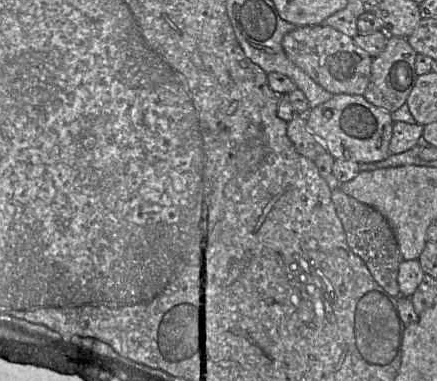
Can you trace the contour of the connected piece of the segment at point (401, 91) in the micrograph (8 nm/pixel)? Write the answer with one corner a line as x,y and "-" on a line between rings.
388,36
385,50
372,60
369,83
362,96
374,106
390,114
398,110
407,102
416,83
418,77
416,74
417,54
408,43
408,38

